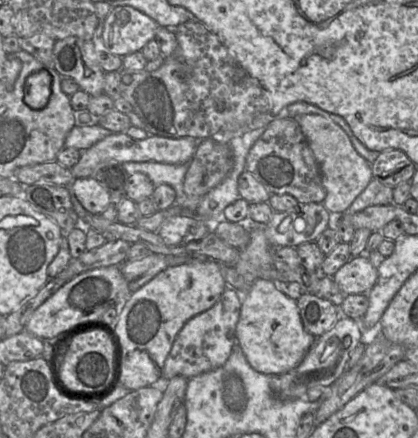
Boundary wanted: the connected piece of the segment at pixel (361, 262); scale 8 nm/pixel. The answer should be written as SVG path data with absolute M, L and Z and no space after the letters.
M366 253L352 257L332 278L345 295L366 294L377 282L377 262Z

